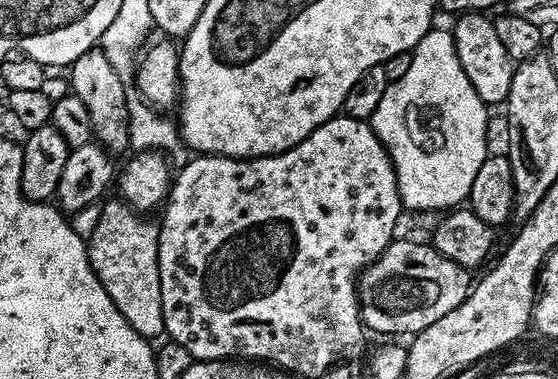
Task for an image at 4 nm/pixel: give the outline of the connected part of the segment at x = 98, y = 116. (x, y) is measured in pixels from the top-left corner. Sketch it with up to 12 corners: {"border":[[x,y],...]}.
{"border":[[101,48],[68,67],[93,141],[118,156],[130,145],[124,79]]}

